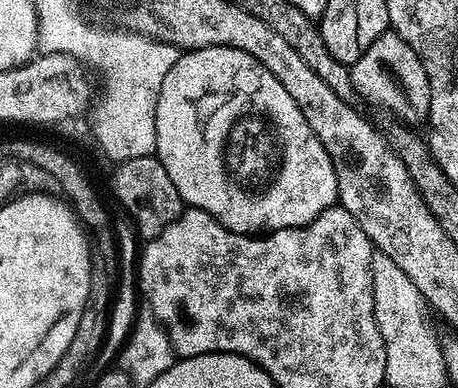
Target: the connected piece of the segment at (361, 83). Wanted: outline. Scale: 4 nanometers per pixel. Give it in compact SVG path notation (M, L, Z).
M386 32L380 34L375 40L375 44L371 44L371 48L367 48L367 52L363 52L363 56L359 56L359 60L354 62L349 71L349 80L353 83L356 97L366 98L373 106L382 106L386 111L386 115L392 116L405 124L417 124L420 120L428 119L429 105L431 104L431 84L427 80L427 72L423 68L423 64L419 60L419 56L411 48L411 44L407 44L407 40L403 40L398 34Z

